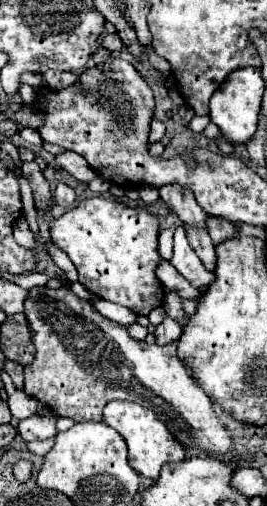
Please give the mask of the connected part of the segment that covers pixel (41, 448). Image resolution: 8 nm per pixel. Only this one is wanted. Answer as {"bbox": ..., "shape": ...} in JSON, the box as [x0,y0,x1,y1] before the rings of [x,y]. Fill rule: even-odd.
{"bbox":[26,437,54,455],"shape":[[[54,437],[50,439],[44,439],[44,441],[32,441],[32,443],[26,443],[28,449],[34,453],[34,455],[46,455],[52,447],[54,447]]]}

